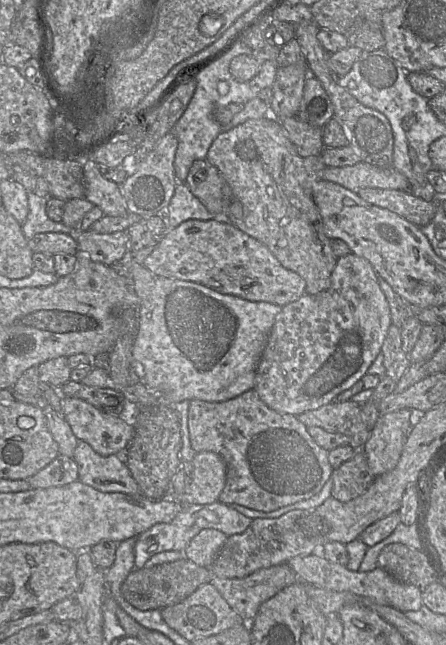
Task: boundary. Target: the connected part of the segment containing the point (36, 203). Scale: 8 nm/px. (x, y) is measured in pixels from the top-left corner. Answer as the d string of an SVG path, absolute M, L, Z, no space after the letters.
M28 192L29 213L25 222L22 224L22 231L25 237L30 239L38 233L61 232L69 234L77 240L77 237L83 231L80 228L71 228L62 222L51 220L46 213L47 200L48 198L46 197Z

